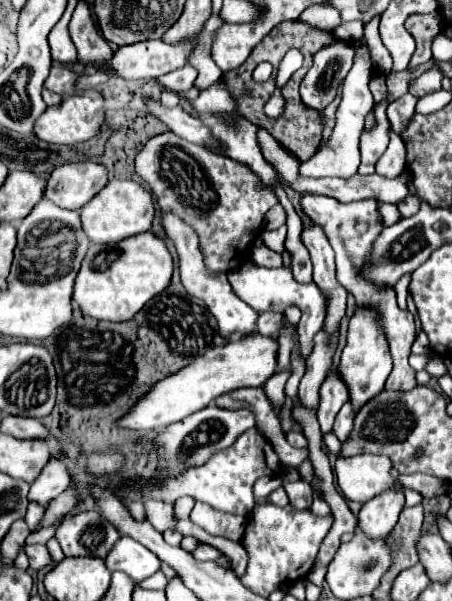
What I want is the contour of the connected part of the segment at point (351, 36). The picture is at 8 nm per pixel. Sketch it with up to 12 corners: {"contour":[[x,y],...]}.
{"contour":[[361,21],[342,22],[336,38],[356,41],[363,36]]}

